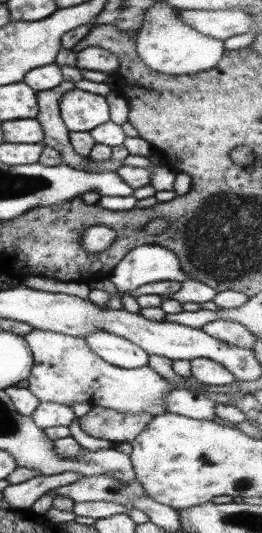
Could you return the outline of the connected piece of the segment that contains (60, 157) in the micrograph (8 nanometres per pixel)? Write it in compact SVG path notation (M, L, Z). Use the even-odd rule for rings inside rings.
M62 81L56 88L36 93L38 114L35 118L43 132L43 151L39 164L57 166L66 164L71 168L86 170L87 158L79 157L70 146L69 132L60 118L59 102L63 94L74 90L74 84Z

